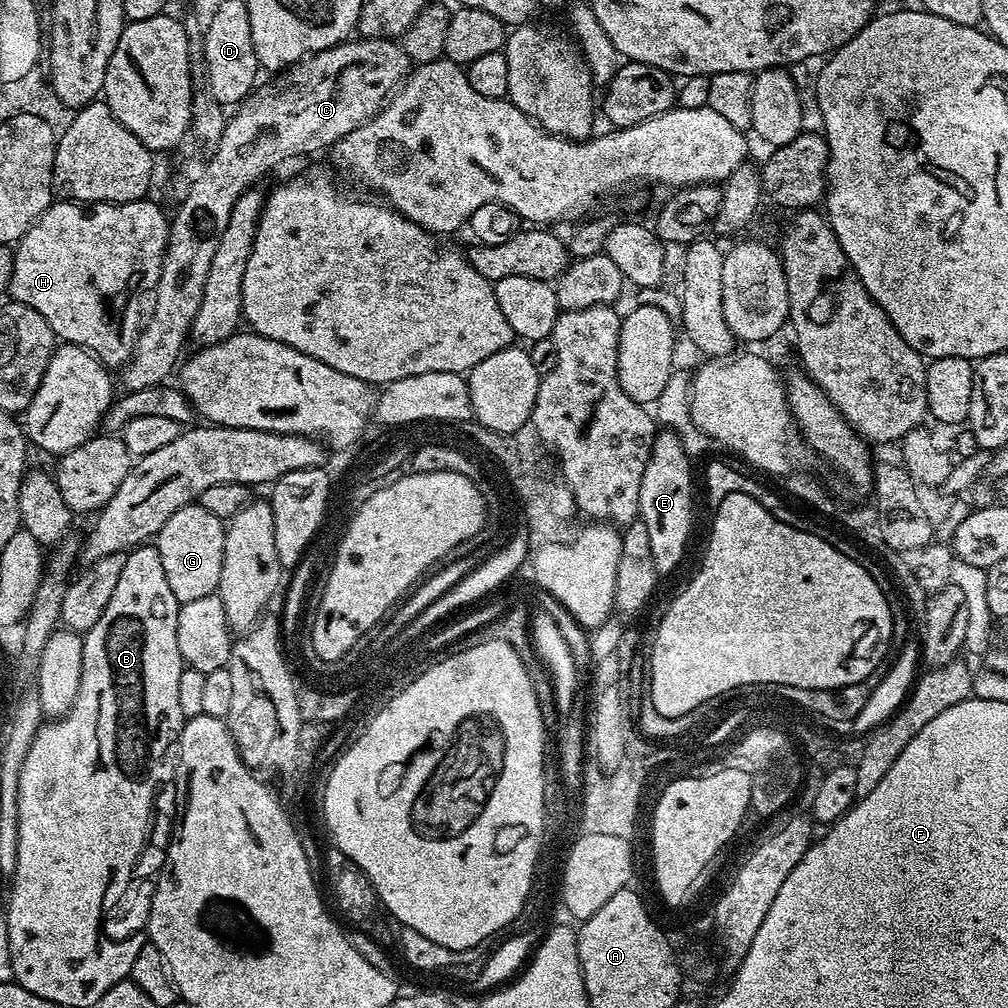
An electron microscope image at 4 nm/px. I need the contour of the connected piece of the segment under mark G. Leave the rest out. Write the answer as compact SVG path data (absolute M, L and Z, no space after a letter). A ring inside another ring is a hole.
M193 502L175 512L154 537L156 549L162 558L162 570L166 570L166 582L170 582L170 590L174 590L174 598L180 605L195 602L197 598L206 598L216 592L218 578L222 578L225 527L225 521L214 518L214 514L210 514L210 510L206 510L199 502Z

